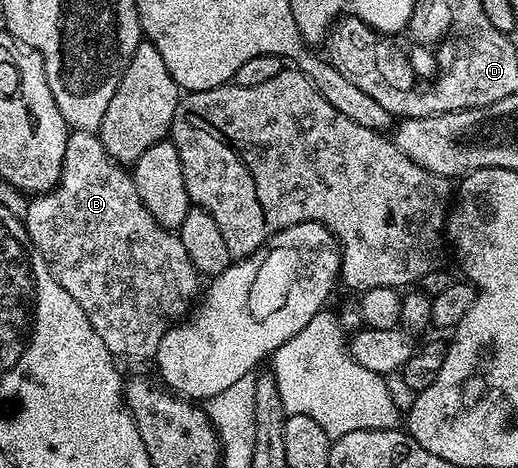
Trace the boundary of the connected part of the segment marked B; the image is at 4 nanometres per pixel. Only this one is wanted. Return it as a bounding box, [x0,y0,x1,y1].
[23,130,202,360]

